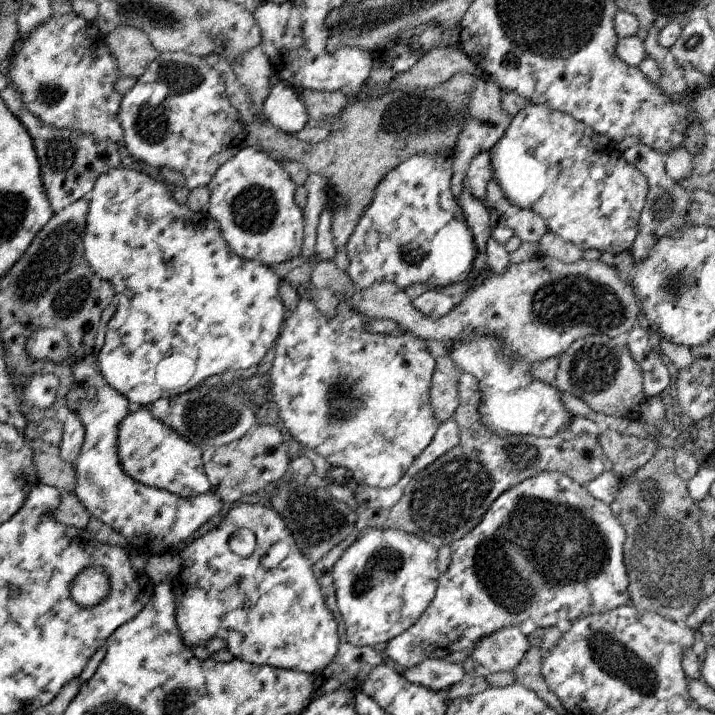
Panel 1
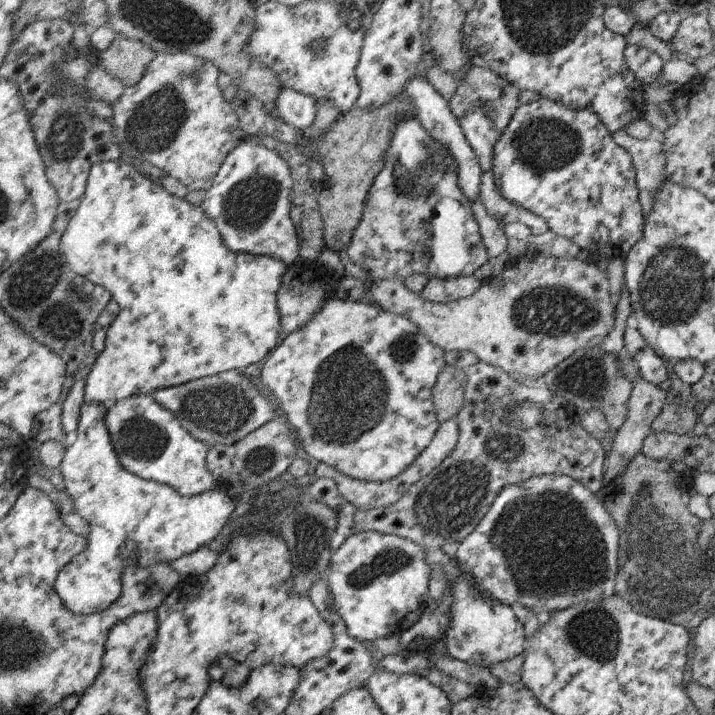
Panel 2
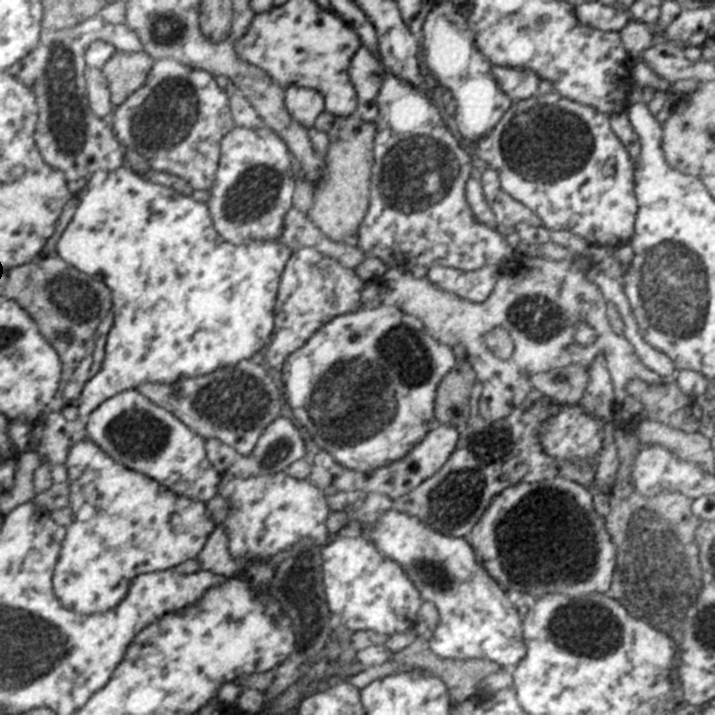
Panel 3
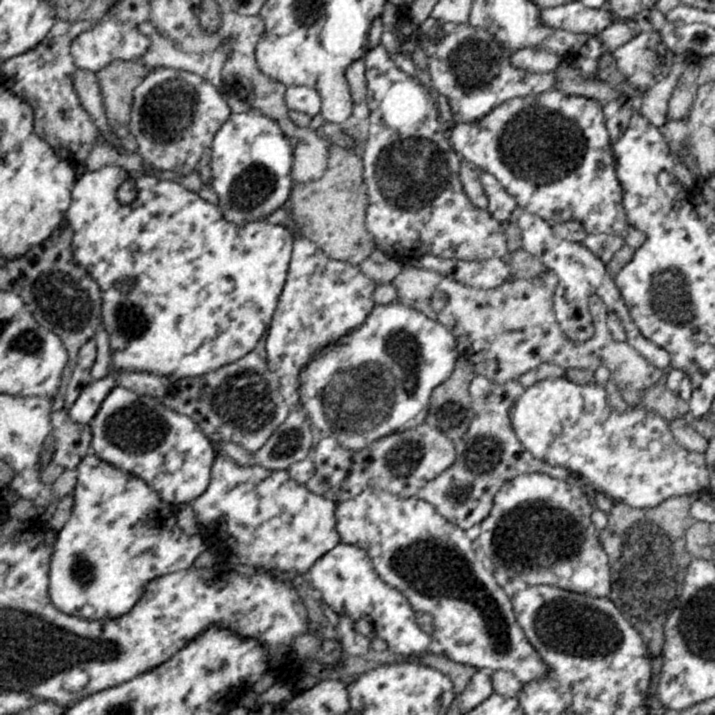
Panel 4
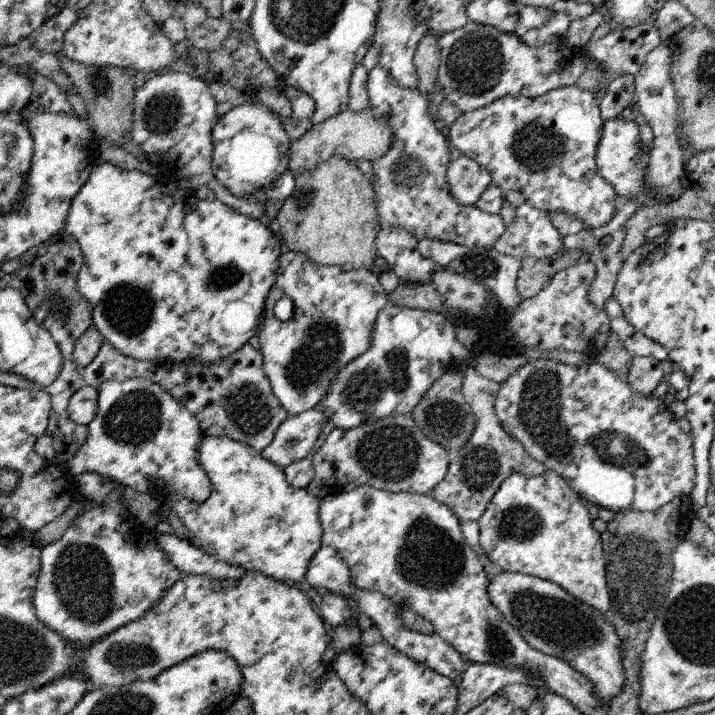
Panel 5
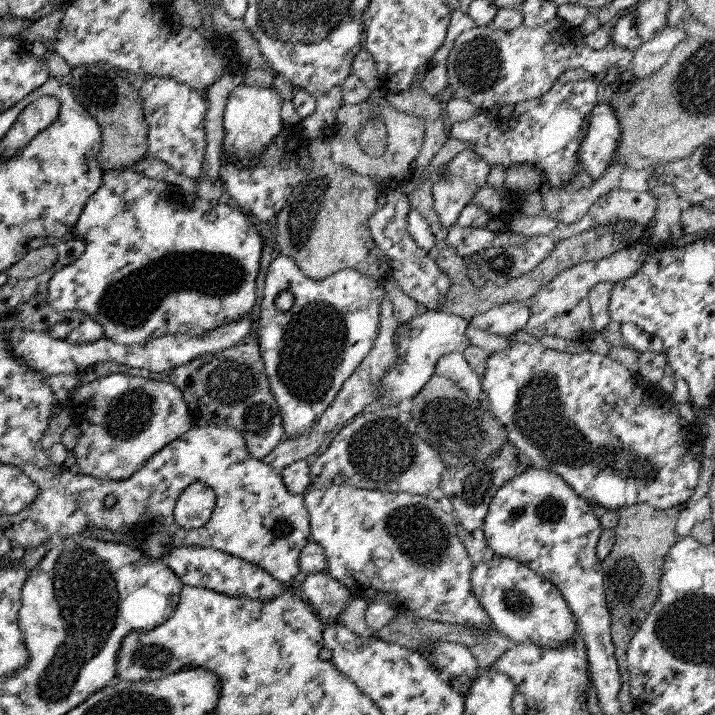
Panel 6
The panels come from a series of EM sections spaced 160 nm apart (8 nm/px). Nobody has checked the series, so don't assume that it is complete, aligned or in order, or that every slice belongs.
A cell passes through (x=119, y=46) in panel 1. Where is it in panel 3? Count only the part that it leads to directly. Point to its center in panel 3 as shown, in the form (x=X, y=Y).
(x=126, y=73)

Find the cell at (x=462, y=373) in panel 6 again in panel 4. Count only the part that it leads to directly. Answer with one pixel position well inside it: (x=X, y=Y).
(x=491, y=454)

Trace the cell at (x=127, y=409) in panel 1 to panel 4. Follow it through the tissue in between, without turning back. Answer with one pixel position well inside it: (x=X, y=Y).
(x=121, y=535)

